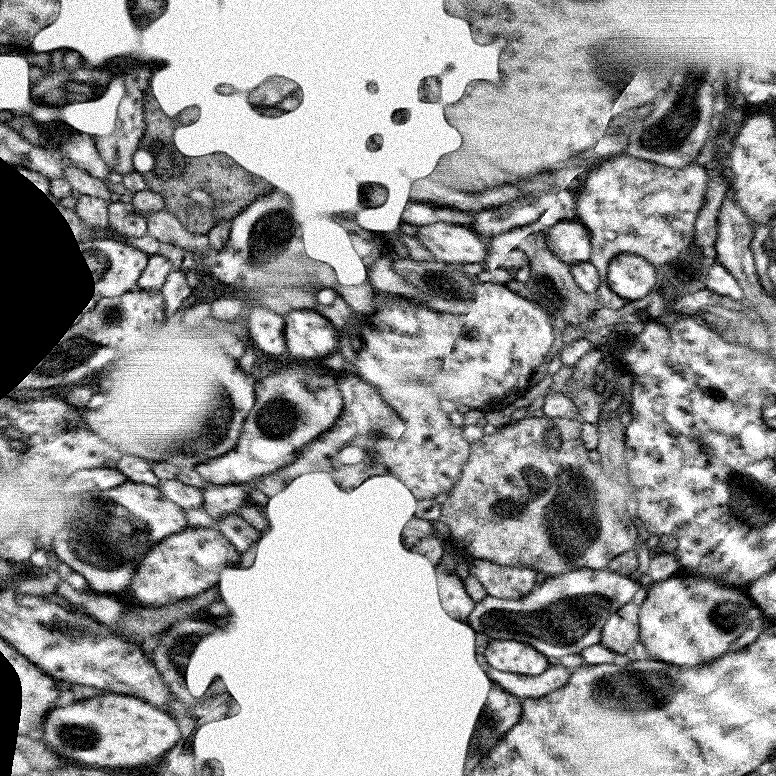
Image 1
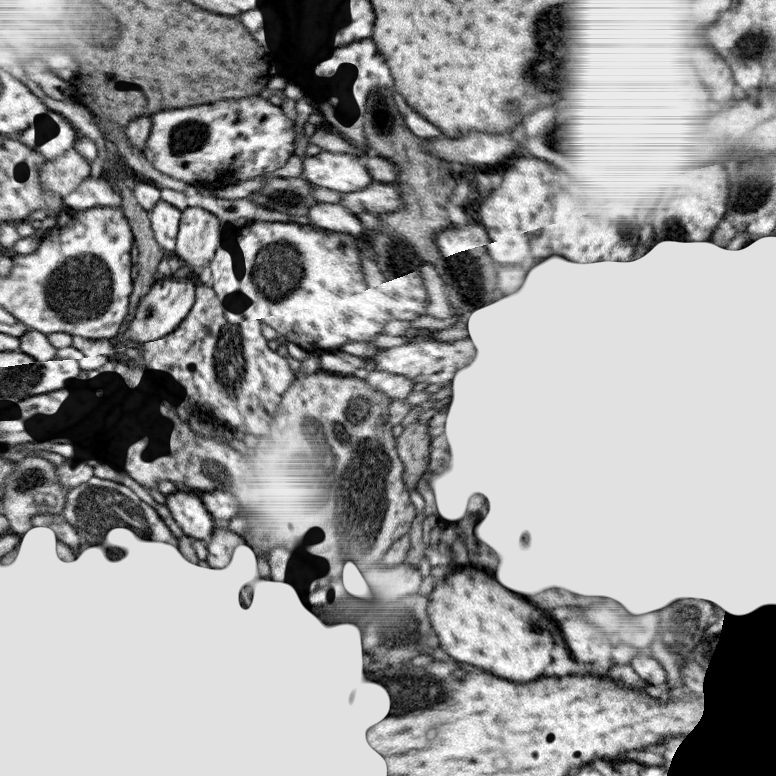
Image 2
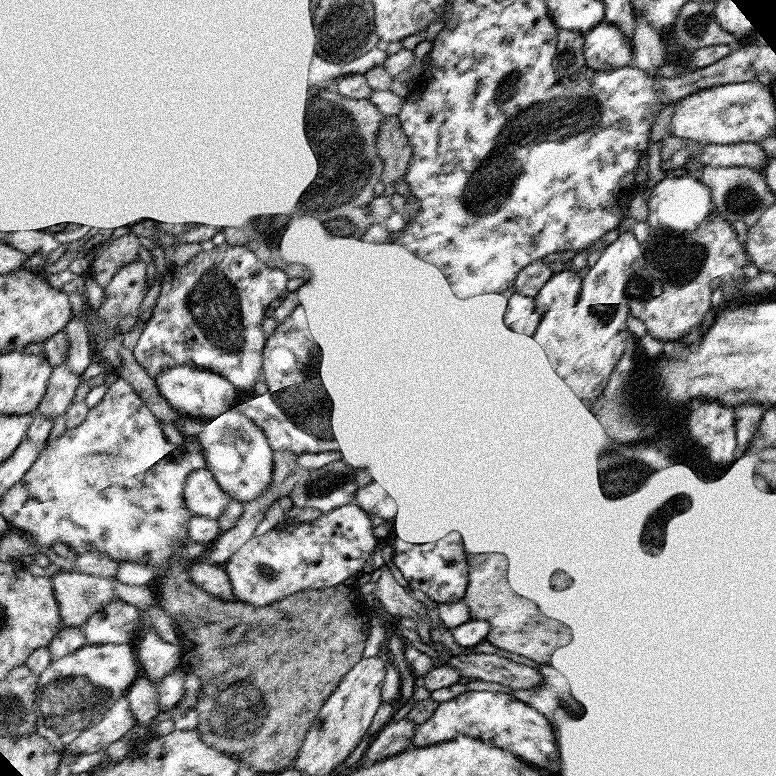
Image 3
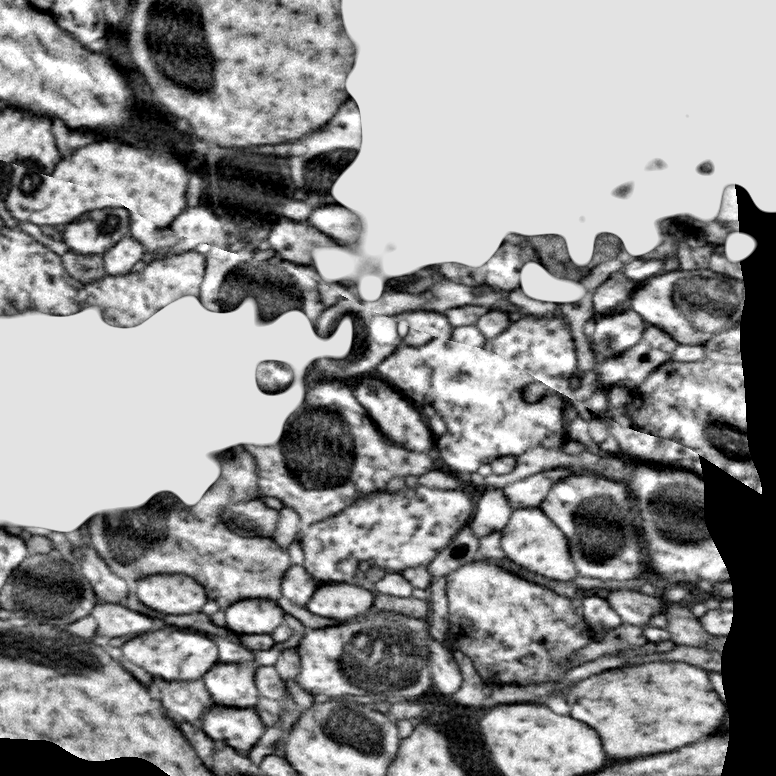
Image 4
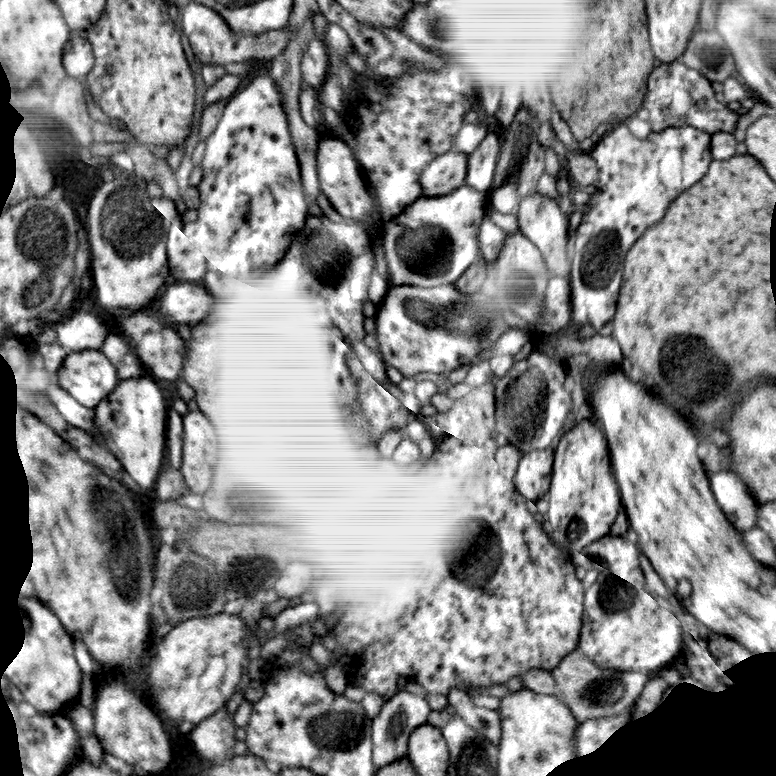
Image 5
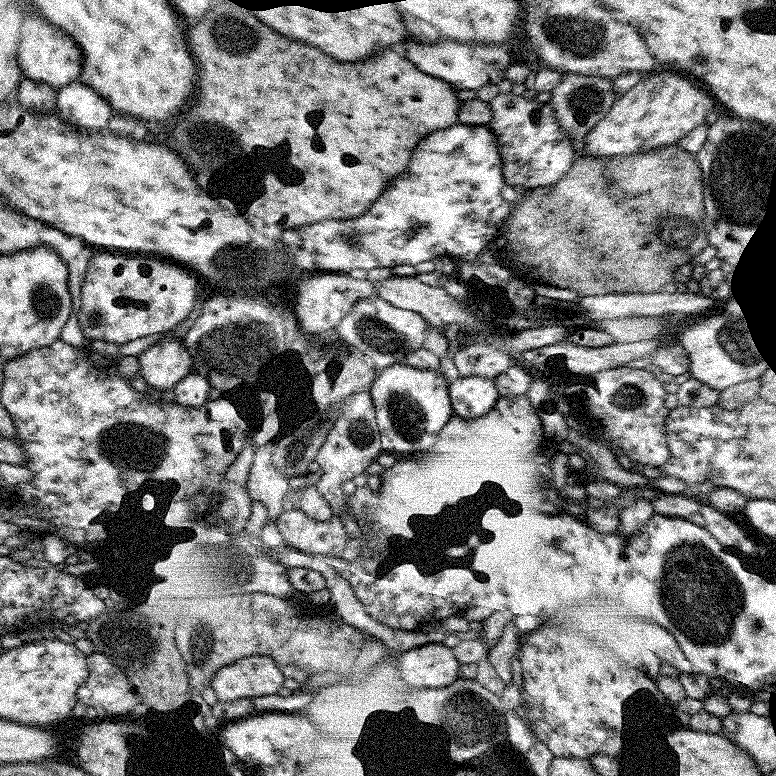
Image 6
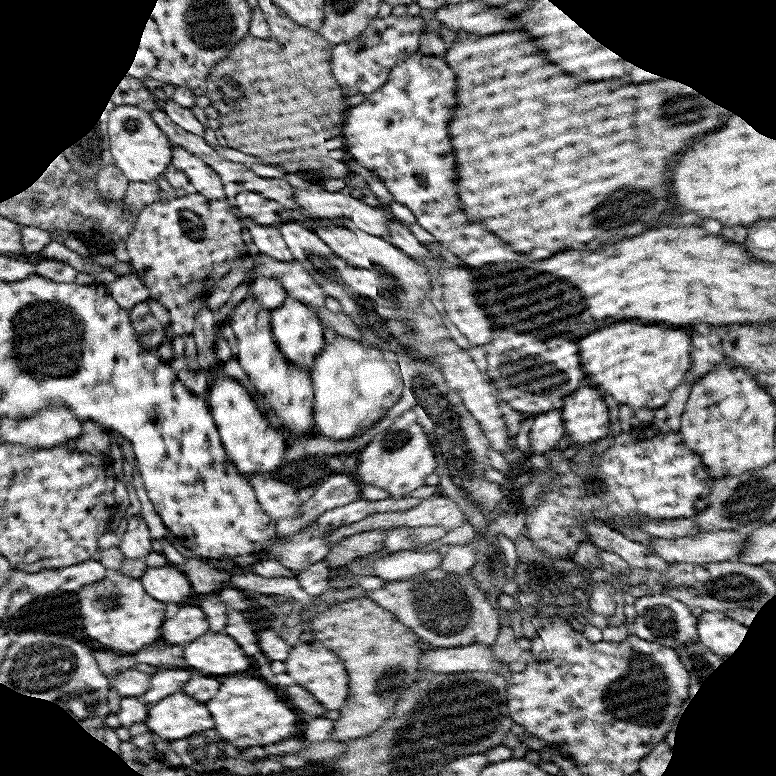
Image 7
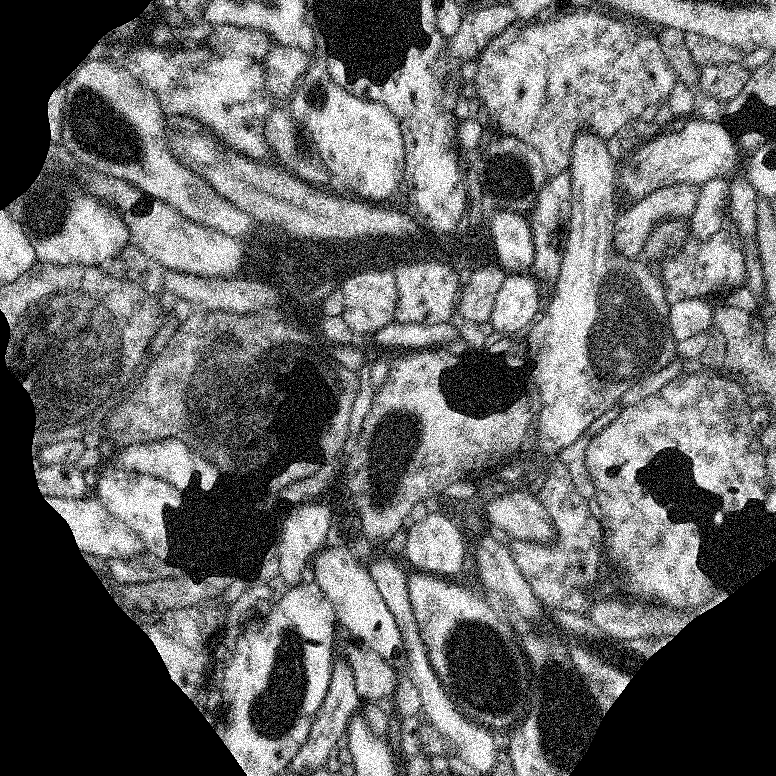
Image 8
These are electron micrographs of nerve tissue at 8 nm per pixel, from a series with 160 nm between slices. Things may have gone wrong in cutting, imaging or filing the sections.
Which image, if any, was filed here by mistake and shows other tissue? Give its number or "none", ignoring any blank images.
8

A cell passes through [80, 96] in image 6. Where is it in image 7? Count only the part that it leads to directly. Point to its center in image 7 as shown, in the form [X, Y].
[772, 241]

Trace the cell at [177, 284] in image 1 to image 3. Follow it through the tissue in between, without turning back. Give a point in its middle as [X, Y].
[79, 593]

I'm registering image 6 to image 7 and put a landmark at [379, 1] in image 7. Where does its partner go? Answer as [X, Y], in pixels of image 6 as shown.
[560, 100]

